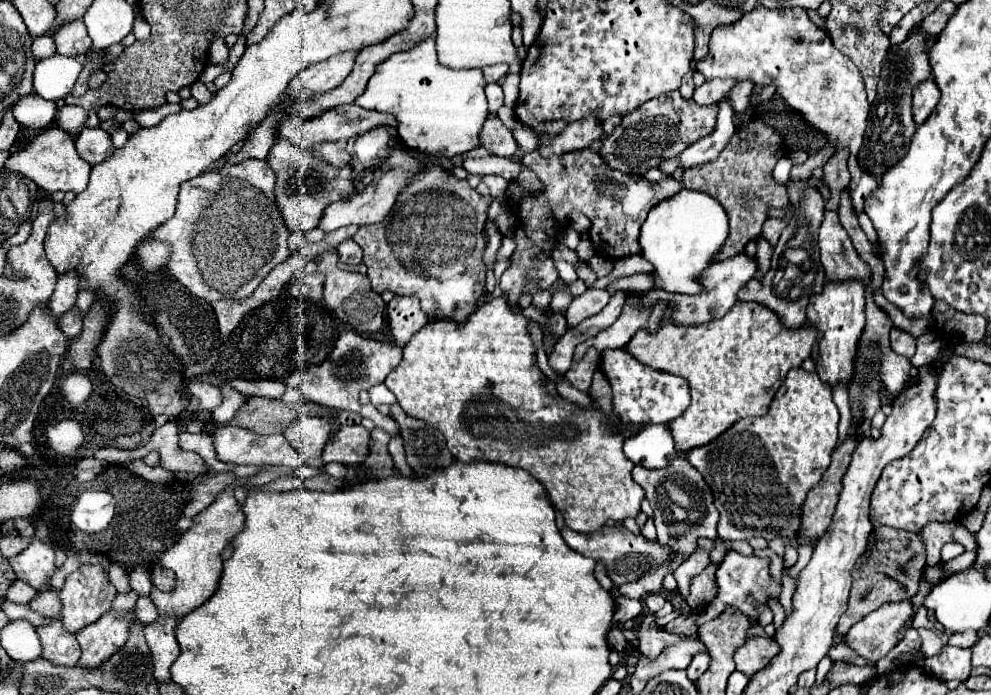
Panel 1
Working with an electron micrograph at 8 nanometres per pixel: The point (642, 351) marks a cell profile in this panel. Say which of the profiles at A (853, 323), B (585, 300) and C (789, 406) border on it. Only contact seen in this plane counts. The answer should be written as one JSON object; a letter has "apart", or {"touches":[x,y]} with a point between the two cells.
{"A":{"touches":[817,336]},"B":"apart","C":{"touches":[748,415]}}

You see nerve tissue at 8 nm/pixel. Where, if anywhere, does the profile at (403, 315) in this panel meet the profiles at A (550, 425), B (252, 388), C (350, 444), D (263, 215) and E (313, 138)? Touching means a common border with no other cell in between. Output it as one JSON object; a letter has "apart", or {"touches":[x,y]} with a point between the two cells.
{"A":{"touches":[417,331]},"B":"apart","C":"apart","D":"apart","E":"apart"}

